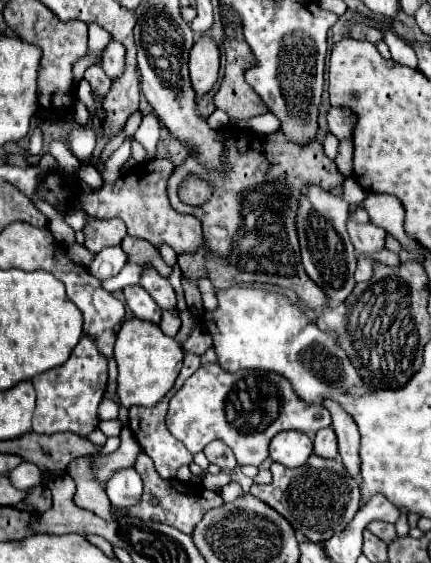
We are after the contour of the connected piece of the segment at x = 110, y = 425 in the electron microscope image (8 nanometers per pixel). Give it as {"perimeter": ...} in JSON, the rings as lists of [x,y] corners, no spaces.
{"perimeter":[[[118,419],[100,421],[98,428],[107,436],[119,436],[122,430],[122,424]]]}

